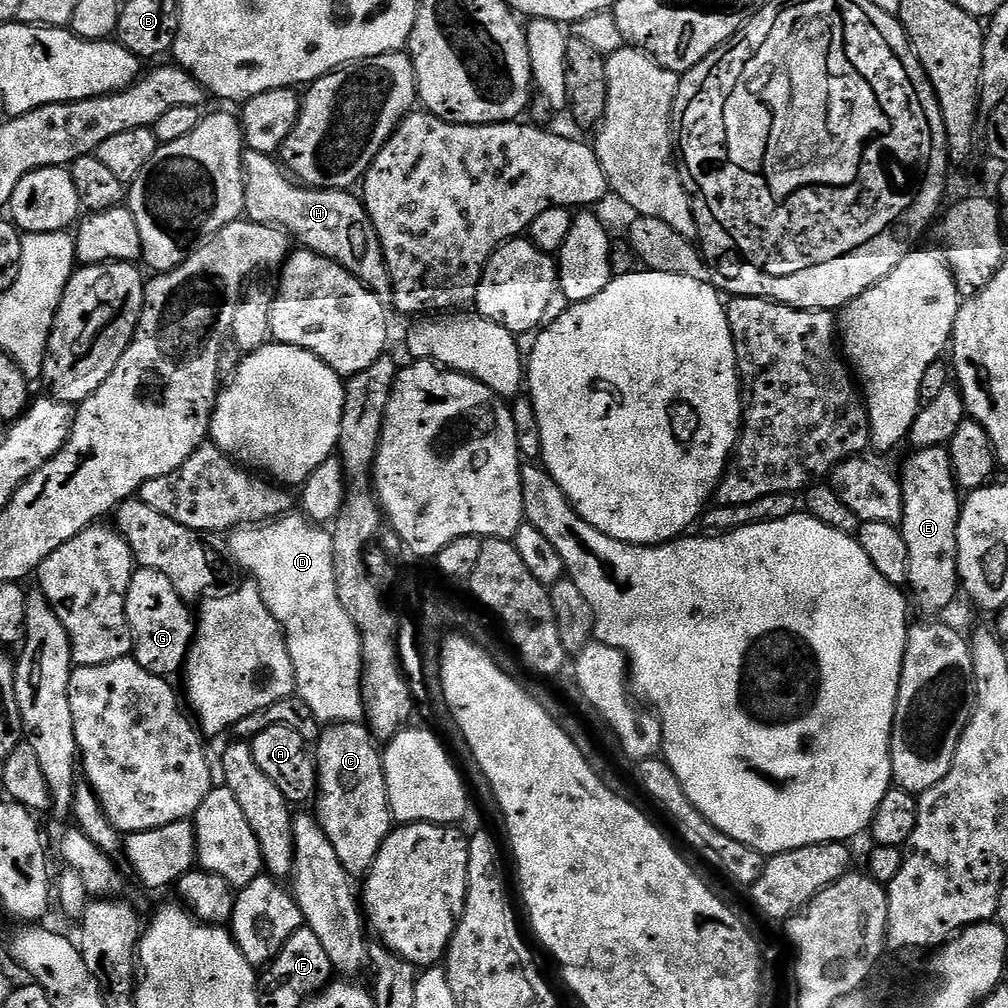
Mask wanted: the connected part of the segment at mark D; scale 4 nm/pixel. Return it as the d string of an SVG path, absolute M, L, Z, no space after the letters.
M289 514L263 524L241 526L235 529L227 540L228 548L232 551L231 559L237 565L240 563L253 576L249 577L254 581L270 614L274 614L280 629L288 639L299 699L304 700L306 706L310 706L310 710L314 710L314 718L318 718L321 725L354 724L363 721L364 639L361 638L350 614L346 614L338 598L338 586L334 578L331 531L325 530L303 514Z

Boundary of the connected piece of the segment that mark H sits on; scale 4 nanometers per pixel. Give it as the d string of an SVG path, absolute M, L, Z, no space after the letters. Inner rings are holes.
M245 151L244 216L256 224L283 228L289 237L297 236L305 249L342 266L377 296L391 297L392 283L378 234L361 197L352 194L339 188L307 187L293 179L269 153Z

